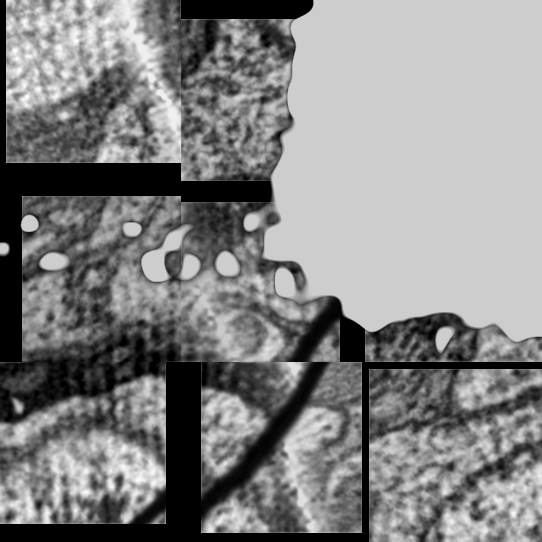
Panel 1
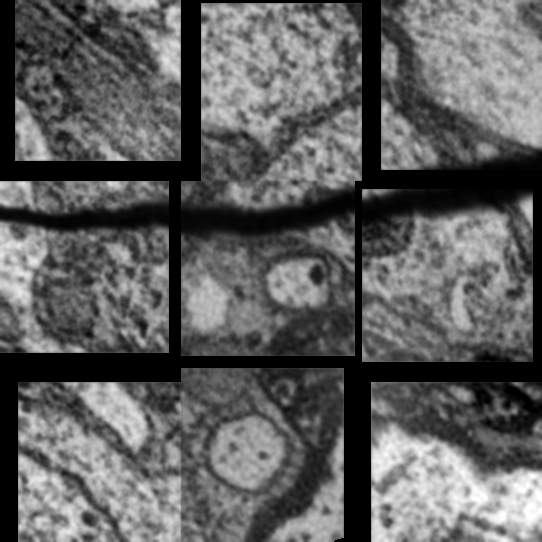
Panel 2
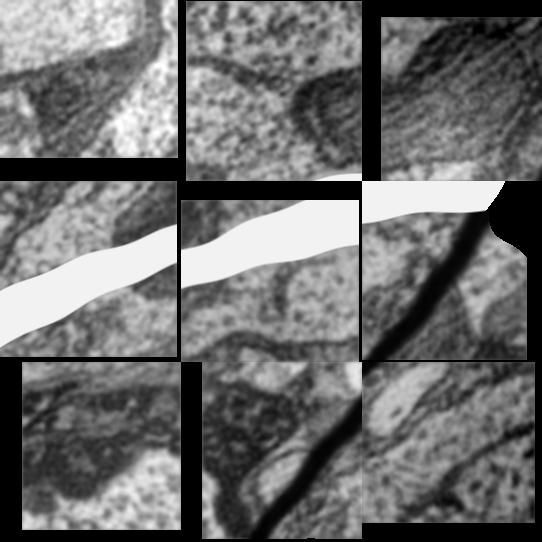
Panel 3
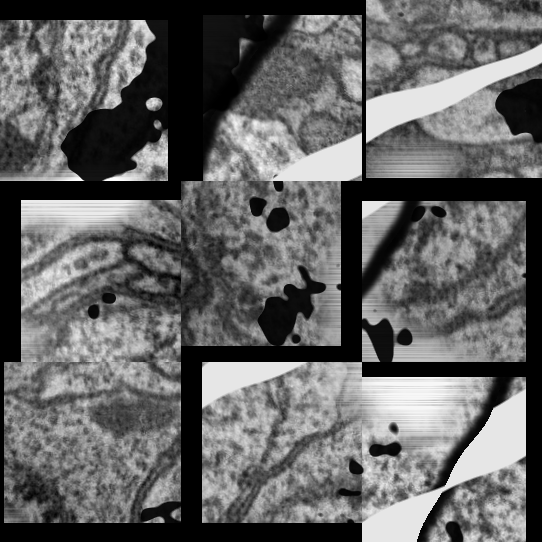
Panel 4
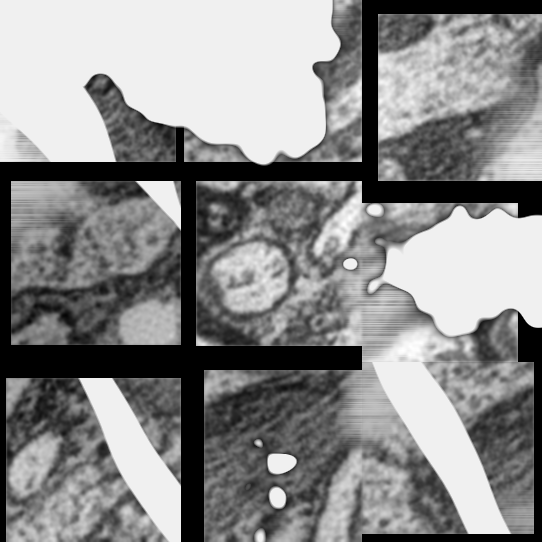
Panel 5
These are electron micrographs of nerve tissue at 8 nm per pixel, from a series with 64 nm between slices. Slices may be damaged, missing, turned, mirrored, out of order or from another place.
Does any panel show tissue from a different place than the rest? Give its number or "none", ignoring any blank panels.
4

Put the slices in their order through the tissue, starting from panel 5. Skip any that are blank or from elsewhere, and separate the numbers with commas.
5, 3, 2, 1

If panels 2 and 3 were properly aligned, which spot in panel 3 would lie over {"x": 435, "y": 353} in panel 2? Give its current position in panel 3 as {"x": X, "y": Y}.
{"x": 138, "y": 372}

